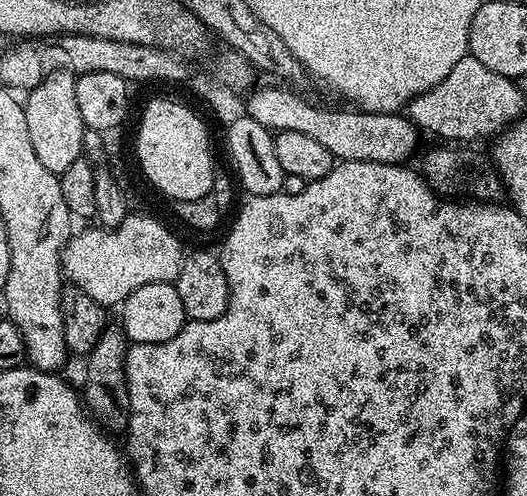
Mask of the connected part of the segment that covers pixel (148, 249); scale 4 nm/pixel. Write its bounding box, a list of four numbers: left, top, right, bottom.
[61,212,181,308]

